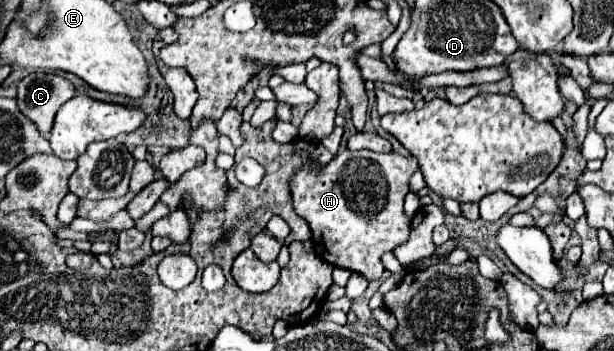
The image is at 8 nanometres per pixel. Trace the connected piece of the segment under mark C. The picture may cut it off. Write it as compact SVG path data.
M34 71L18 81L18 109L48 137L58 109L72 99L74 85L58 73Z

